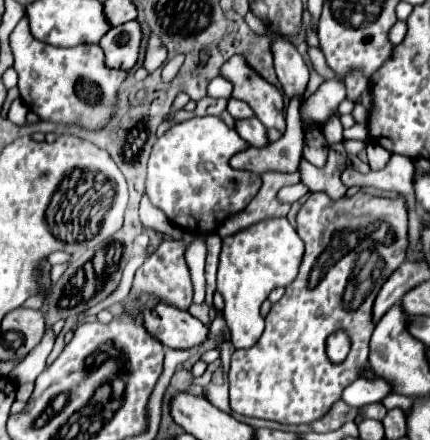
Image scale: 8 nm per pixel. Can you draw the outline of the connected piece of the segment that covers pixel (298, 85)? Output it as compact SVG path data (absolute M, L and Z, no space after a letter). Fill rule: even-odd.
M267 30L267 34L275 40L273 42L273 58L275 58L275 72L281 82L283 94L291 98L299 98L299 102L305 100L305 88L309 82L309 68L297 48L283 40L281 36Z

